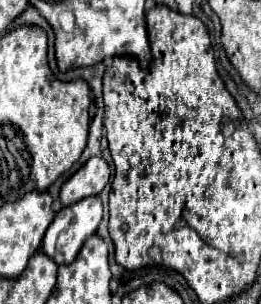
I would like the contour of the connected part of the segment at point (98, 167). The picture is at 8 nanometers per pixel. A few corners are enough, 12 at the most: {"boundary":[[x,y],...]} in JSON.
{"boundary":[[102,157],[88,159],[60,189],[62,205],[98,195],[110,179]]}

